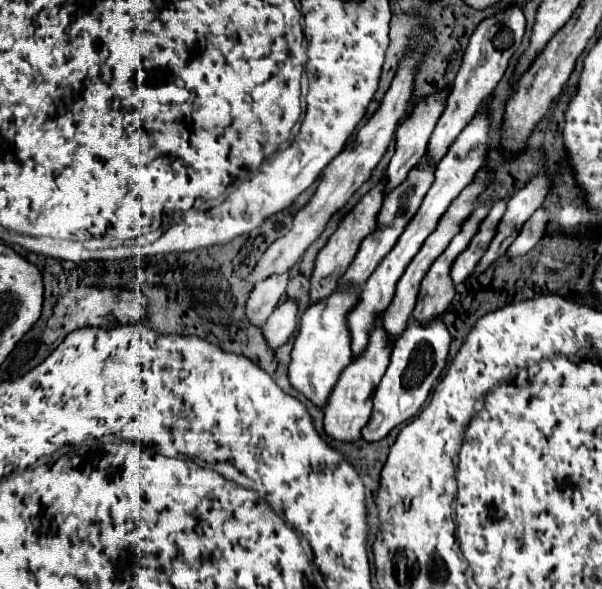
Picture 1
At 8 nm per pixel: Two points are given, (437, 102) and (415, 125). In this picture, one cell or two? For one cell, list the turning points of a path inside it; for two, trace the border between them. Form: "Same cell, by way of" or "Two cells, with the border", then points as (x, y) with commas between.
Same cell, by way of (429, 116)

